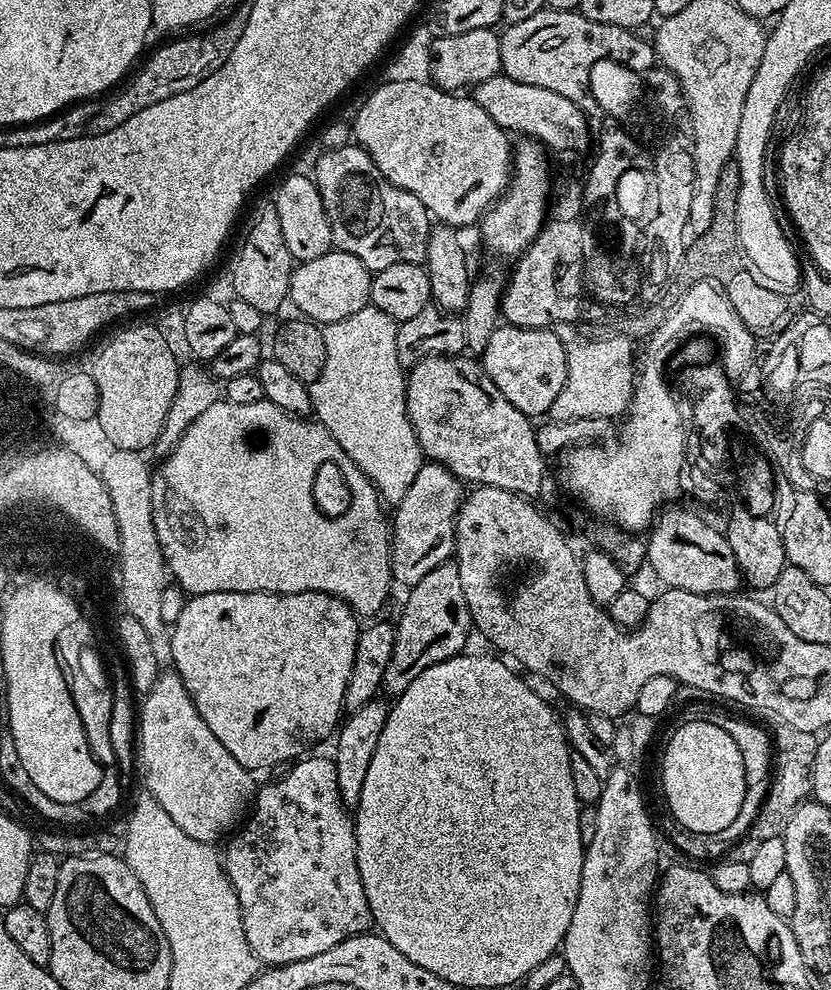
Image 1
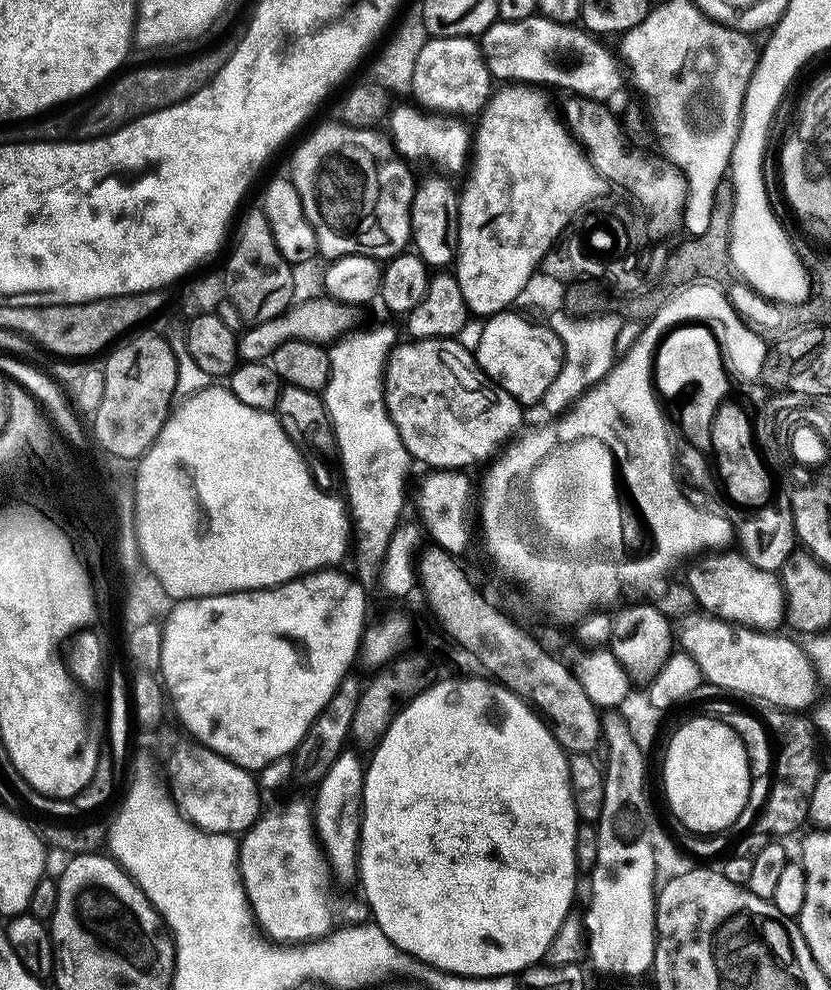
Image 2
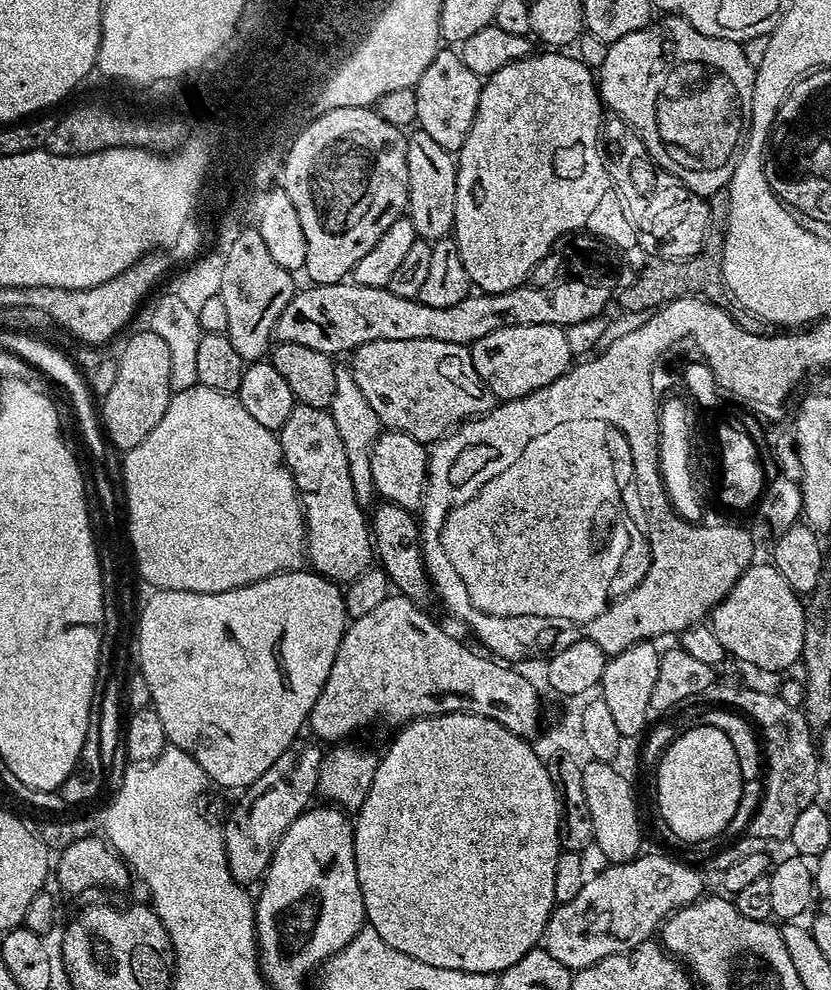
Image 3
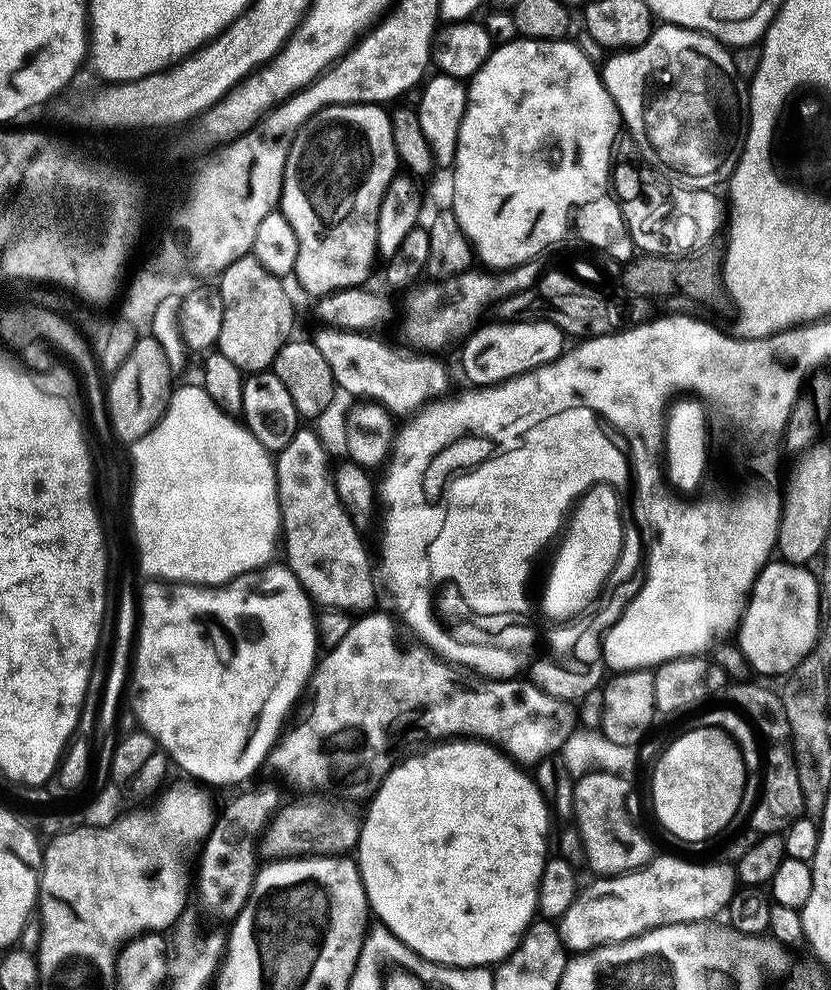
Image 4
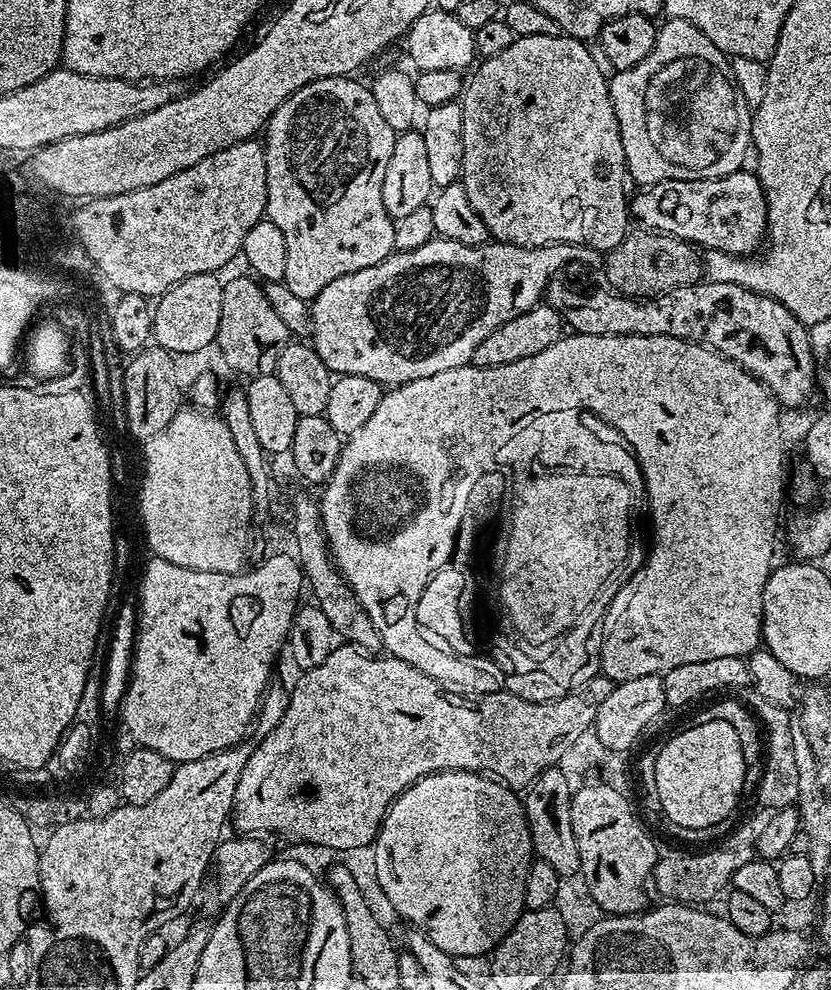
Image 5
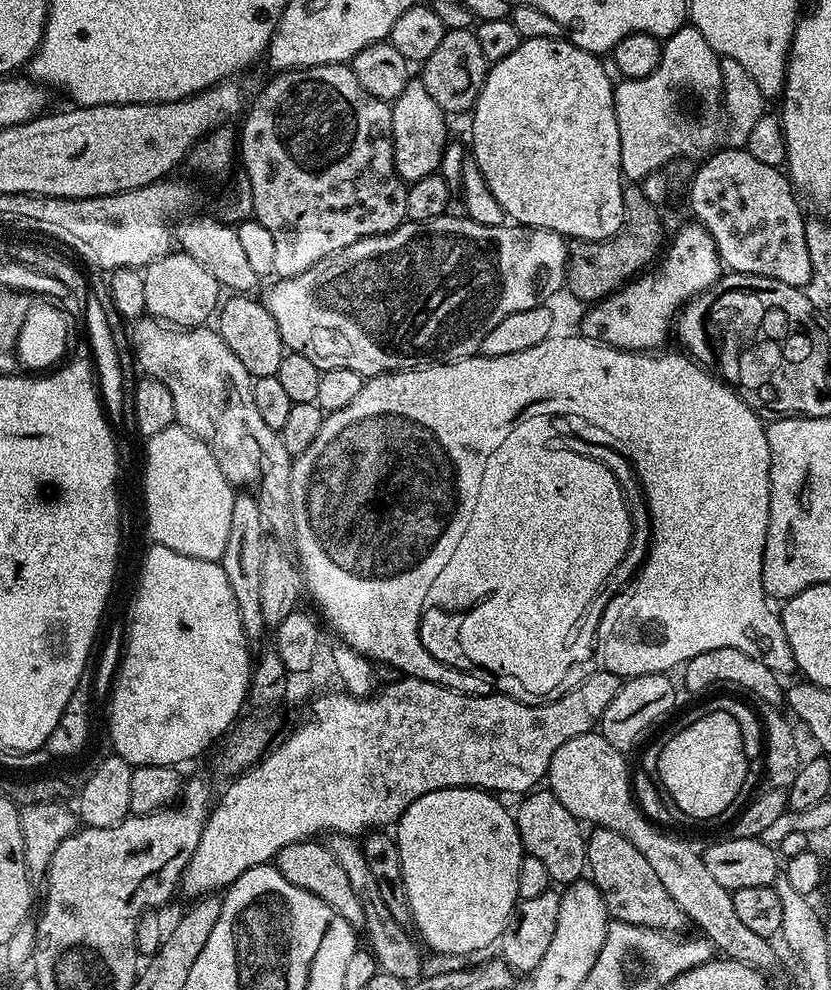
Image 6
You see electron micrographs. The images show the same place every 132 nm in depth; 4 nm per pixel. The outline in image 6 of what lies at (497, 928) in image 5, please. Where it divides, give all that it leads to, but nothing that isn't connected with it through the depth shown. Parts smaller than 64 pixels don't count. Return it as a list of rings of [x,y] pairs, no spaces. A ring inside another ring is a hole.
[[[443,788],[422,794],[422,798],[415,800],[401,814],[394,828],[394,839],[398,846],[398,854],[402,862],[402,878],[406,886],[406,894],[410,902],[414,928],[420,931],[420,936],[436,952],[445,952],[448,956],[464,956],[467,952],[480,952],[497,943],[512,911],[518,903],[518,866],[522,866],[524,857],[524,843],[520,841],[516,817],[511,811],[504,809],[503,799],[497,798],[493,793],[482,788]]]

